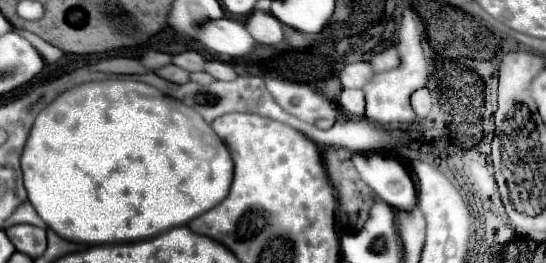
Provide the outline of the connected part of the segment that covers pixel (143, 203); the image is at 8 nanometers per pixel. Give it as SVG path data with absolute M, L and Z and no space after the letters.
M97 80L97 82L83 82L77 84L65 92L61 92L53 102L49 102L35 118L33 128L29 132L29 140L25 142L23 154L21 154L21 170L25 180L25 190L29 194L29 202L37 210L37 214L43 218L43 222L55 230L59 236L71 240L71 242L83 242L83 244L111 244L111 242L133 242L151 238L155 234L161 234L169 228L189 224L193 218L201 216L203 212L217 206L223 196L227 196L233 178L233 162L231 155L223 142L217 138L217 134L211 130L211 126L189 106L185 106L181 100L175 100L171 96L161 94L157 88L137 82L137 80Z

